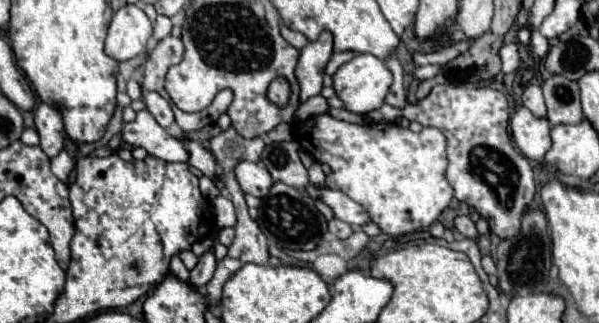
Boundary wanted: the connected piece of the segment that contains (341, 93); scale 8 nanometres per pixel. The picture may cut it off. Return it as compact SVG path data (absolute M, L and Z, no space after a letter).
M360 53L360 55L354 55L354 59L350 59L348 63L344 63L334 75L332 75L332 81L334 81L334 91L336 95L342 99L344 103L344 109L350 111L350 113L358 113L358 115L366 115L378 107L382 107L384 103L384 97L392 85L392 73L388 71L386 63L380 61L378 57L370 55L370 53Z

